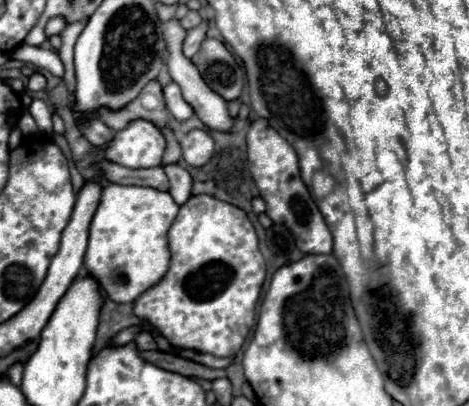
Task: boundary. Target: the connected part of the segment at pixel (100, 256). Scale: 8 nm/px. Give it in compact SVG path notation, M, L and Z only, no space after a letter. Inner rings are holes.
M109 184L103 190L99 208L89 228L89 246L85 252L87 272L99 280L103 290L117 290L115 300L133 302L147 288L159 284L169 268L167 232L179 212L169 192L141 186Z

